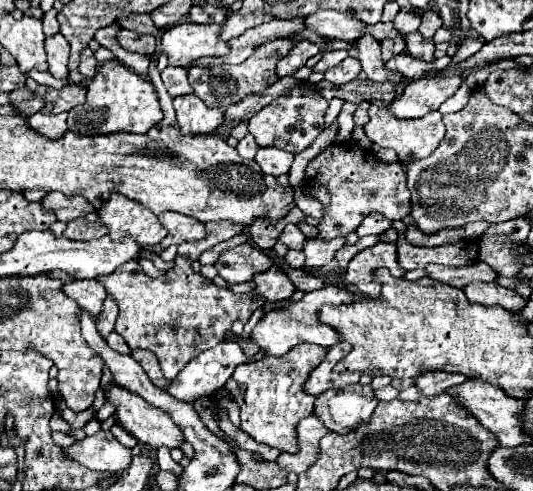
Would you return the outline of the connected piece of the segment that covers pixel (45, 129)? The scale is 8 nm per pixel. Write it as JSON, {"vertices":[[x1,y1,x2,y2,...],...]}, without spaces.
{"vertices":[[46,103,42,111,31,115,31,117,27,117,27,125,29,125,33,131,37,131,37,133,41,133,43,137,47,137,47,139,59,139,59,137,67,131,67,123,65,123,67,113,49,115,51,114,52,108,51,103]]}

